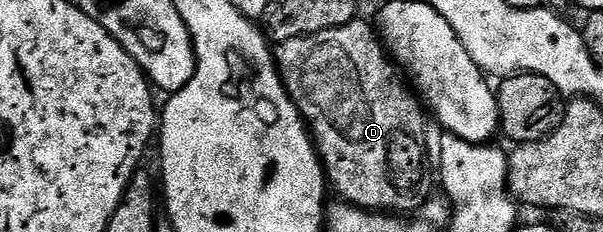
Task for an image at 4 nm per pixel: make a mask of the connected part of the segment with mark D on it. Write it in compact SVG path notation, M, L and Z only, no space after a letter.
M355 19L349 21L344 27L336 27L328 31L320 31L316 35L297 37L291 41L281 42L276 49L278 74L282 76L282 86L285 87L286 94L294 100L295 107L298 108L299 113L302 114L302 120L309 128L314 148L317 149L318 156L322 158L329 184L333 188L334 185L338 188L338 193L342 196L339 198L345 199L349 204L357 205L360 209L393 211L398 215L406 215L409 214L406 213L409 209L417 210L420 205L418 184L422 181L422 145L418 142L418 137L422 137L426 133L427 114L424 112L423 102L416 96L415 90L407 84L403 74L396 68L395 62L388 56L375 26L371 22L369 25L368 22L362 20Z

